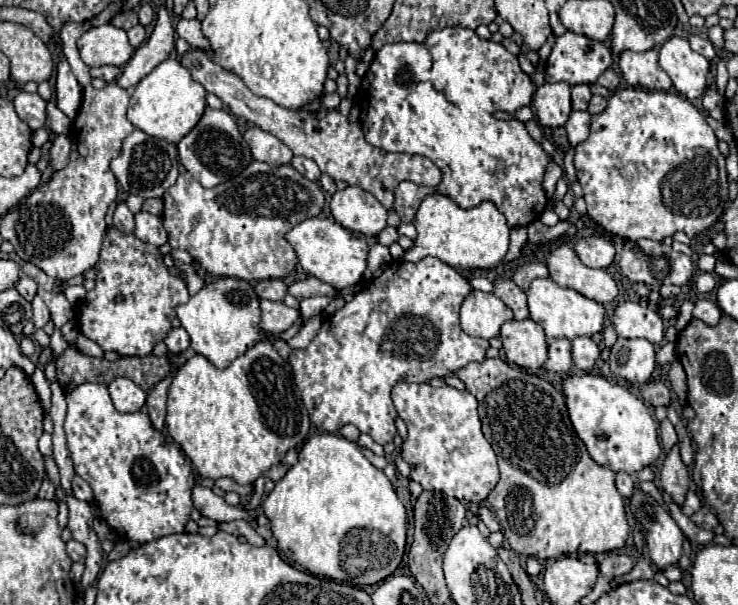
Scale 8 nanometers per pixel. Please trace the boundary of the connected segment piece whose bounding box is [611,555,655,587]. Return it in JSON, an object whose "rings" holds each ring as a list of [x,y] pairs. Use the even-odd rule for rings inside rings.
{"rings":[[[641,555],[639,559],[637,559],[635,567],[631,569],[631,573],[621,575],[621,577],[615,577],[615,579],[611,581],[611,587],[617,587],[619,583],[629,583],[629,581],[635,581],[635,579],[651,579],[653,575],[655,575],[655,569],[653,569],[651,561]]]}

